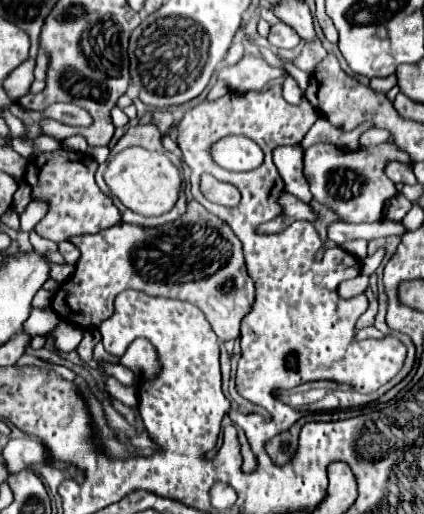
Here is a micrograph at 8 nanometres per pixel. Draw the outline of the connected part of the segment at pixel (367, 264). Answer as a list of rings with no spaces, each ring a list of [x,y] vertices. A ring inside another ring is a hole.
[[[380,248],[374,256],[366,256],[364,260],[362,260],[362,274],[366,274],[366,276],[370,276],[370,274],[374,274],[376,270],[378,270],[378,266],[382,264],[382,260],[384,260],[384,248]]]

